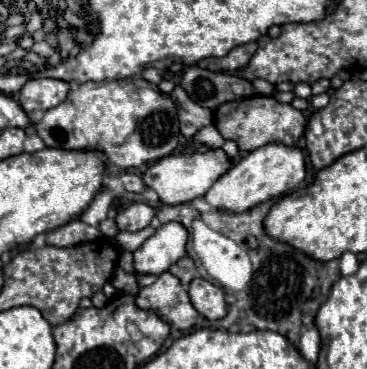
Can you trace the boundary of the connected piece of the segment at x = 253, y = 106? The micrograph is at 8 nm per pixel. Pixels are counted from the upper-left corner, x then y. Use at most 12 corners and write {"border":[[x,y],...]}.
{"border":[[268,95],[224,103],[216,127],[250,153],[296,145],[306,117]]}

